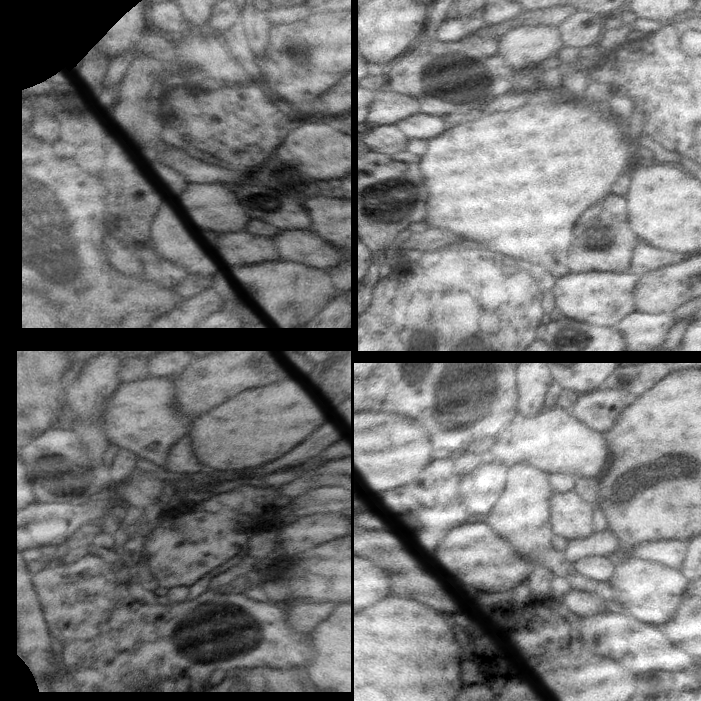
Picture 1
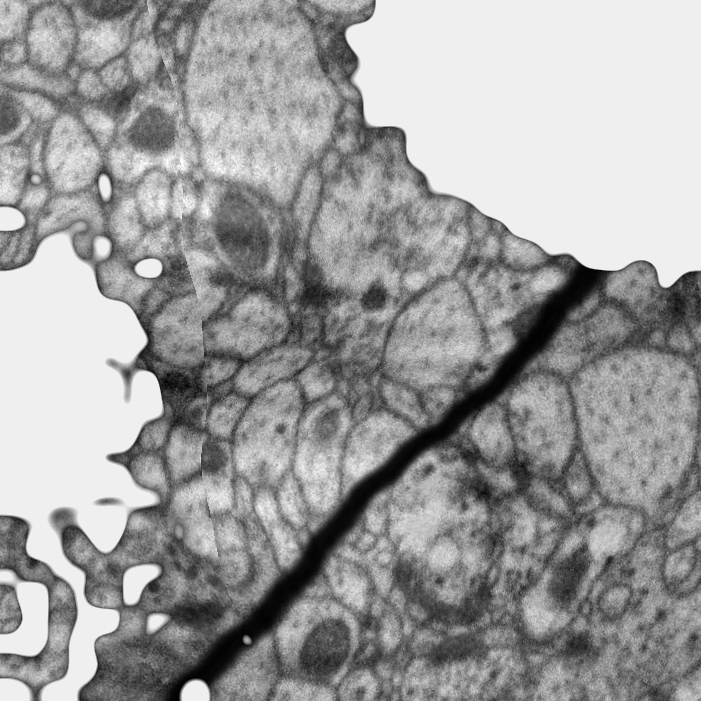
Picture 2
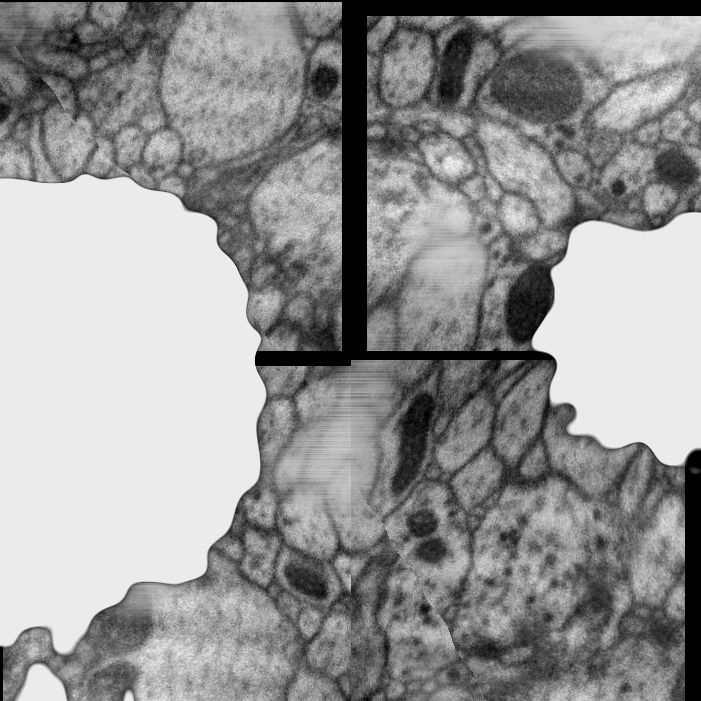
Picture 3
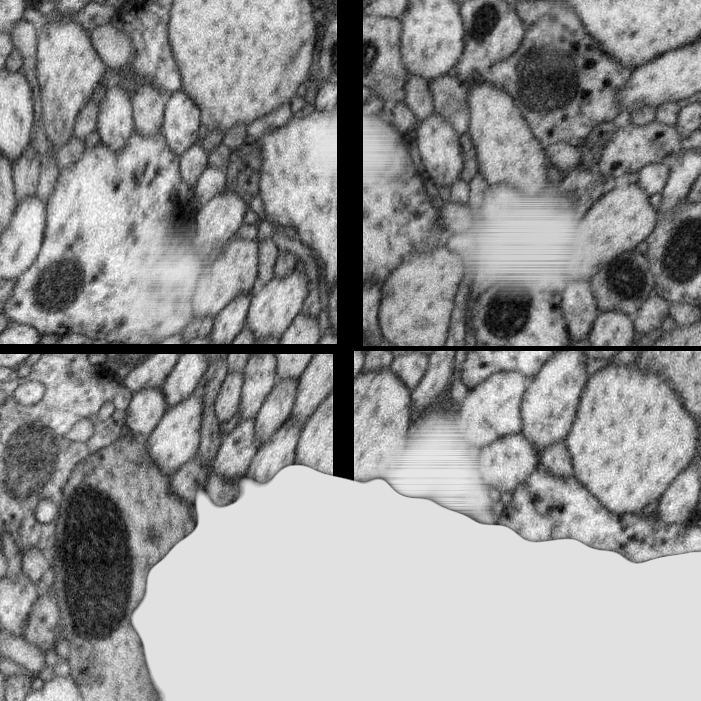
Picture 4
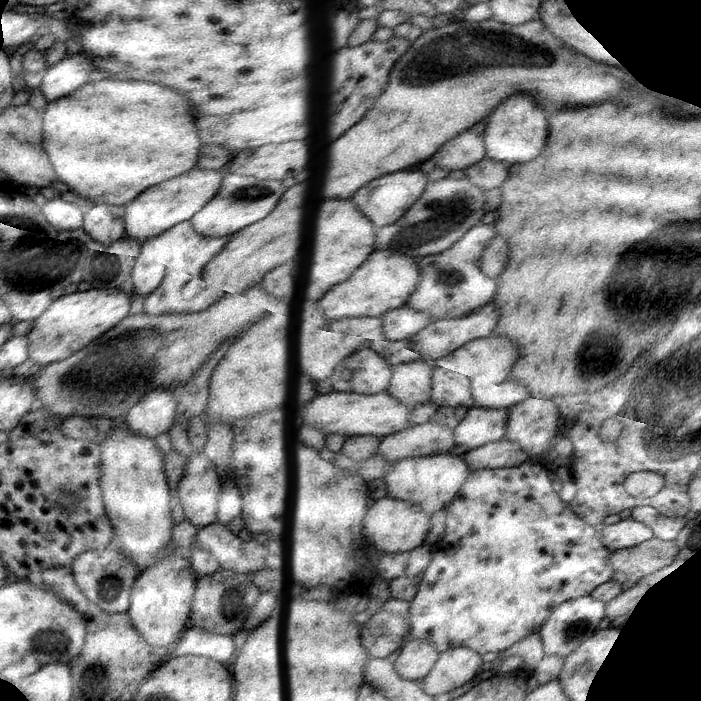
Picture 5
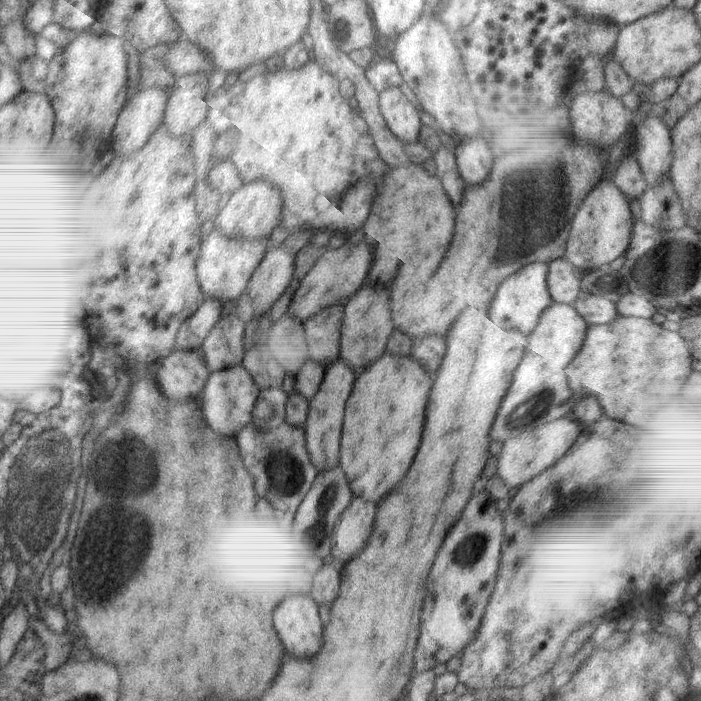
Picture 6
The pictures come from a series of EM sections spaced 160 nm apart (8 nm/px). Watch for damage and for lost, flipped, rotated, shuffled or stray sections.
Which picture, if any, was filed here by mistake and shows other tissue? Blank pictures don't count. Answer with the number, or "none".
none

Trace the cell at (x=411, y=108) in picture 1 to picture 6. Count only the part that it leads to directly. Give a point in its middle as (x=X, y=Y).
(x=186, y=110)

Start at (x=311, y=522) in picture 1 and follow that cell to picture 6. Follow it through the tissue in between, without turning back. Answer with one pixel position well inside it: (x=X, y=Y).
(x=525, y=455)

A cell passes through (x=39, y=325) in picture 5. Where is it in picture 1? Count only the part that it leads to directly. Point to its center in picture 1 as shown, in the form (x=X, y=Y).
(x=472, y=553)

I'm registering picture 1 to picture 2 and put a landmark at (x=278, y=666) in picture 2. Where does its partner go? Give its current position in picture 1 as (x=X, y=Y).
(x=42, y=440)

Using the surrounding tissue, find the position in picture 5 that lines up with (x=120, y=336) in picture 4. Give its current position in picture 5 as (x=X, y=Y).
(x=541, y=492)

